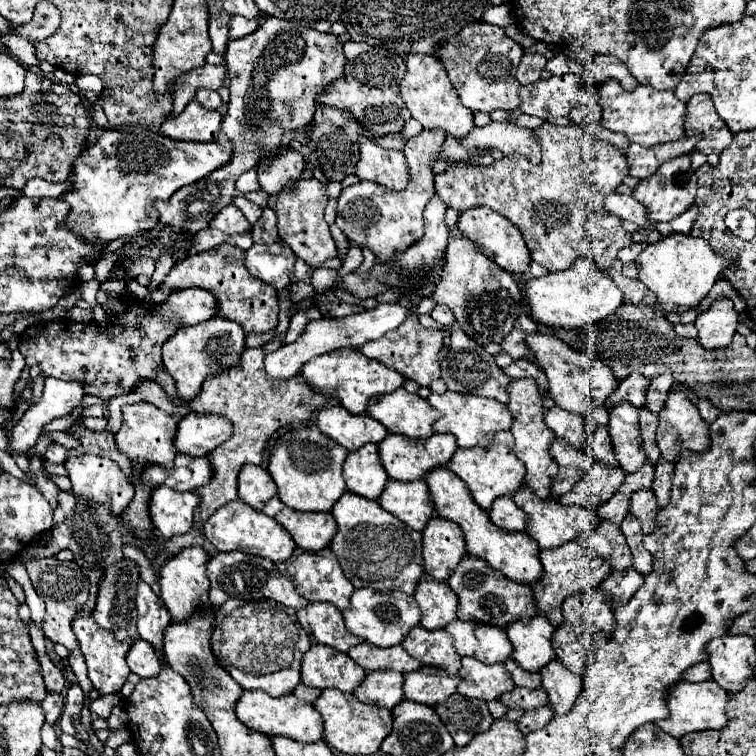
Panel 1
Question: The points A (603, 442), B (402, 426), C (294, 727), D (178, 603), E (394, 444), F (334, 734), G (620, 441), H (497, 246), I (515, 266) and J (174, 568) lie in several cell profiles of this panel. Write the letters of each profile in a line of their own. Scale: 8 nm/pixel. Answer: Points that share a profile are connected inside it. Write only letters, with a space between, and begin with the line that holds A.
A
B
C
D J
E
F
G
H I

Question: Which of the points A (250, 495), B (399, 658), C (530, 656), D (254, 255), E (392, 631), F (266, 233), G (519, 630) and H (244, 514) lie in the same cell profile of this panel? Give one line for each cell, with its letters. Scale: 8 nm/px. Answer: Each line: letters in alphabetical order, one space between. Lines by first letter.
A
B
C G
D
E
F
H

